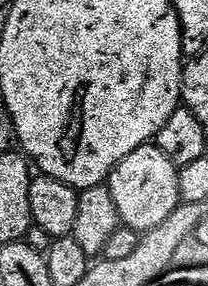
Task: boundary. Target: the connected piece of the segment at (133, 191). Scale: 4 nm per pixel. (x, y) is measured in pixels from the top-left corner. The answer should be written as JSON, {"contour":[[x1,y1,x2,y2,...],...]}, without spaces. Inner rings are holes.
{"contour":[[155,143,143,144,134,154,126,154,122,162,106,181,106,187,114,198,114,206,118,206,121,225,132,228,138,233,154,230,154,226,162,226,170,214,182,203,178,190,178,169,162,150,158,150]]}

